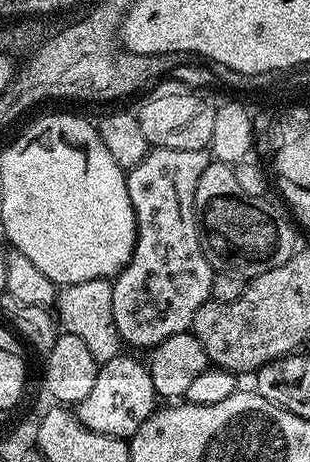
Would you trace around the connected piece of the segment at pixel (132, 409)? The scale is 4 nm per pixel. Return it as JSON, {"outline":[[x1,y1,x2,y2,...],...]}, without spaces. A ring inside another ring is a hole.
{"outline":[[120,353,112,360,102,364,97,373,97,381,93,381,93,389,77,404,77,414,81,425,88,427,93,433,103,433,112,435,118,439,130,440,137,429,141,429,143,422,157,410,157,396,153,389,153,377,149,377,146,362,138,363,135,359,130,359,126,353]]}

